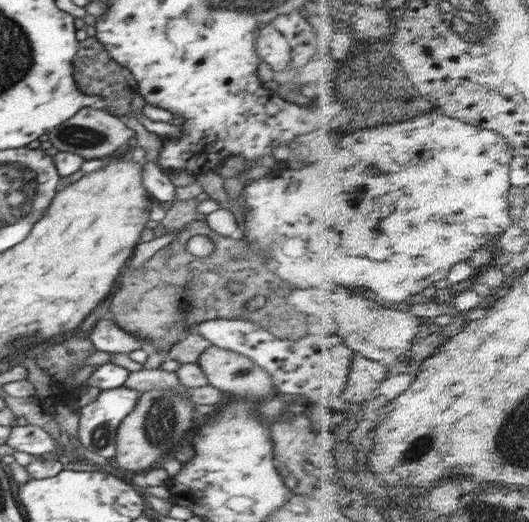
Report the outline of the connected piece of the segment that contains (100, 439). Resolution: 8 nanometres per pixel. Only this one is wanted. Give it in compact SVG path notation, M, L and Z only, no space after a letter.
M124 385L118 388L101 390L96 400L80 408L80 424L78 427L80 443L88 450L104 456L104 458L114 459L118 427L120 427L124 418L135 409L140 395L141 393L137 390L126 388Z

